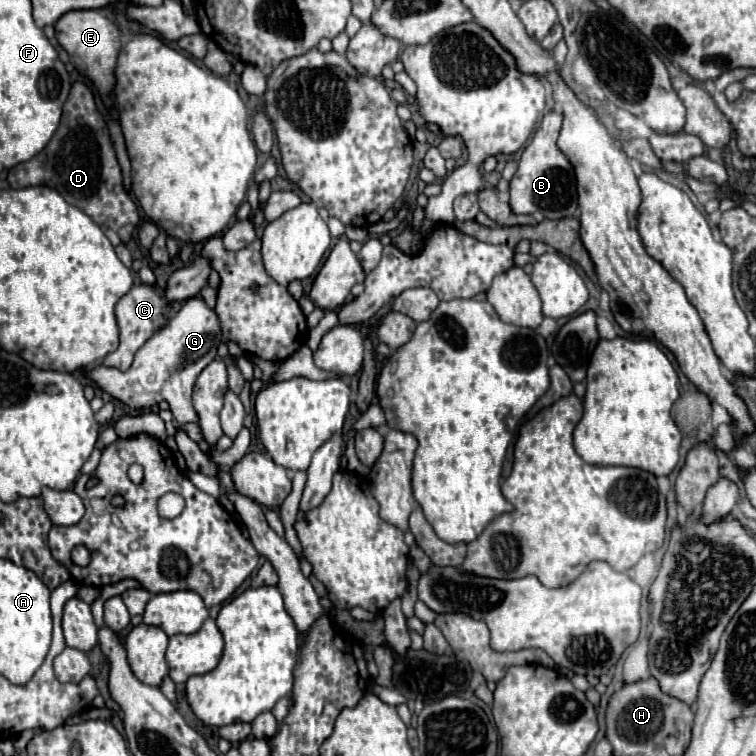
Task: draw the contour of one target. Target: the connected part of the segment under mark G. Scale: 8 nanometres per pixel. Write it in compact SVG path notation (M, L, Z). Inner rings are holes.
M196 296L186 300L186 304L154 334L136 354L132 366L128 372L98 366L90 372L90 378L102 386L108 394L122 400L130 408L152 408L158 402L166 400L170 404L170 410L176 418L176 422L188 432L188 436L204 450L208 452L210 446L204 442L202 432L198 428L198 418L192 406L192 388L198 378L198 374L216 358L218 344L222 342L222 330L218 314L206 306L206 302Z

